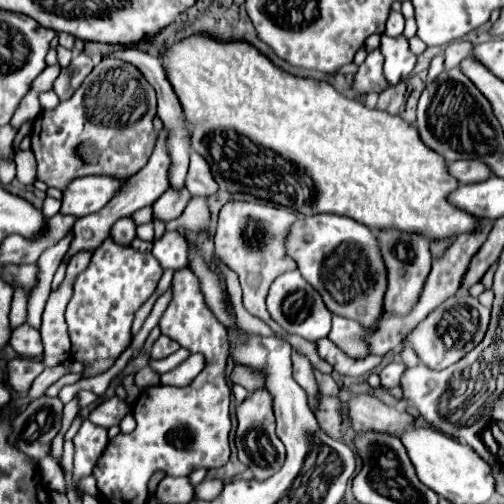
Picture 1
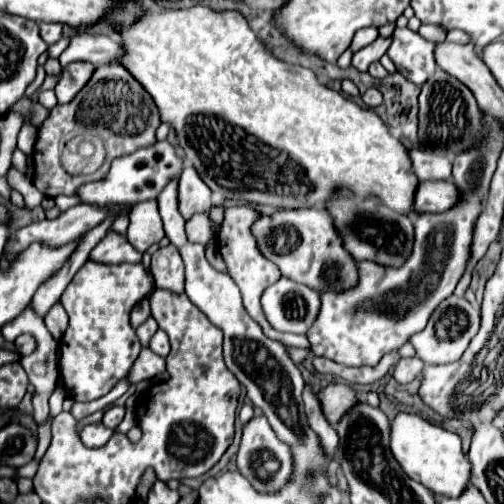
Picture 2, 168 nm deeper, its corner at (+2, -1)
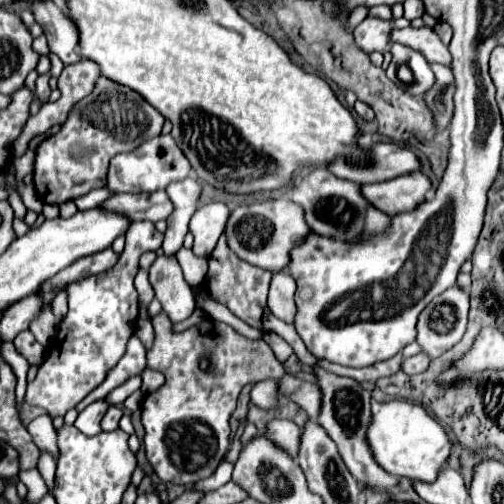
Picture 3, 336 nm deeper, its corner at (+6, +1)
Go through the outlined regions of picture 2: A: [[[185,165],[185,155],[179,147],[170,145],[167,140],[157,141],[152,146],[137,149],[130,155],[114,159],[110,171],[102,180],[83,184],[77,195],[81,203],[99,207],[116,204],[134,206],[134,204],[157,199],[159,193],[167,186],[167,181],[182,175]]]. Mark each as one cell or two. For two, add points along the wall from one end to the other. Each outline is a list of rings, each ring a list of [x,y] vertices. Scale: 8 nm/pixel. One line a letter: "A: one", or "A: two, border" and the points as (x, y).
A: one

